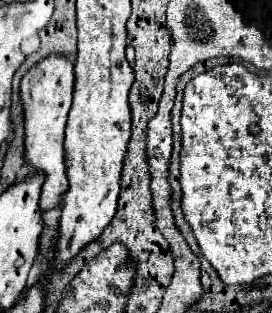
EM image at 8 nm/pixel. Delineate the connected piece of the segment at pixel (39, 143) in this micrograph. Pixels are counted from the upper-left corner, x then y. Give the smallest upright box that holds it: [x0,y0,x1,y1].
[19,56,73,212]

